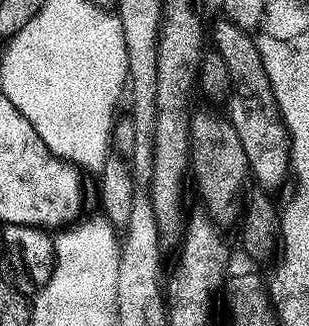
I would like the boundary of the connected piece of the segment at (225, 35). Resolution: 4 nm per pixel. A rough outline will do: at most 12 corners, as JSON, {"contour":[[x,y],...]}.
{"contour":[[228,18],[211,32],[227,62],[227,119],[252,179],[291,176],[291,141],[255,42]]}

